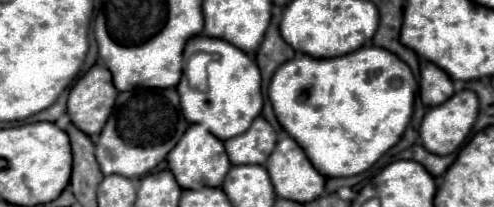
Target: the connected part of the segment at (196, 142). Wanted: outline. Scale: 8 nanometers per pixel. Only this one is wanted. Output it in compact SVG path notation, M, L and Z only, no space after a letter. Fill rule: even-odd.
M191 124L187 128L185 136L177 142L173 152L169 152L167 162L169 162L169 170L173 172L175 180L185 190L187 188L197 190L197 188L205 188L205 186L221 186L221 180L225 178L225 172L229 172L229 168L231 168L231 162L229 162L227 154L225 154L223 142L217 140L201 124Z

